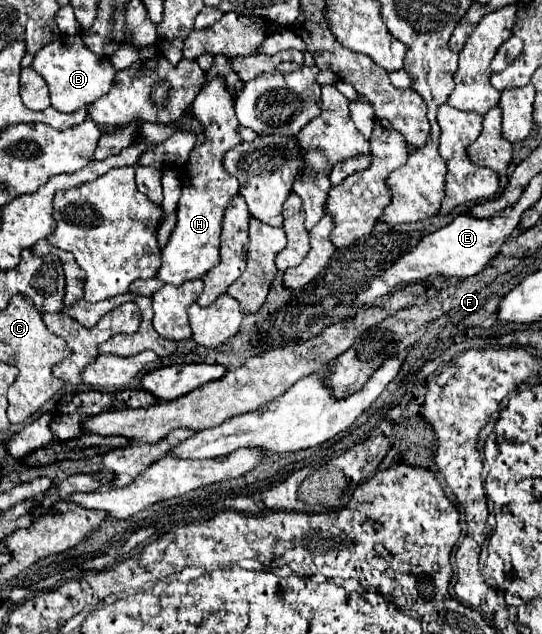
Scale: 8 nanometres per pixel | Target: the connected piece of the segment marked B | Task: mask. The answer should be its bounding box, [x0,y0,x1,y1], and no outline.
[31,34,115,112]

